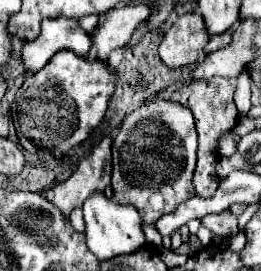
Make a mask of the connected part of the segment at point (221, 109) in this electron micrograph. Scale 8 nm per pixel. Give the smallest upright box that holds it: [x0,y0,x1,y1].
[171,79,237,197]

